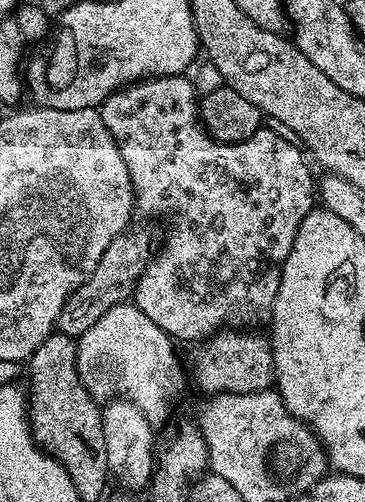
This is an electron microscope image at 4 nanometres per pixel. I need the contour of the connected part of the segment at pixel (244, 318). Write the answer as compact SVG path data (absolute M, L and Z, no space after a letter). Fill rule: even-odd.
M184 74L149 76L136 81L135 84L125 84L114 94L107 96L98 111L106 130L110 130L110 134L122 154L122 162L126 162L126 168L130 170L130 182L136 195L135 211L139 215L141 212L144 216L161 216L162 219L168 220L169 224L168 237L165 238L164 245L161 248L159 245L152 263L148 265L148 269L144 271L142 278L136 284L134 302L138 306L138 310L142 310L142 314L146 314L146 318L150 318L150 322L154 322L154 326L158 326L176 342L181 342L180 340L203 342L209 336L216 335L225 326L232 330L255 329L257 327L255 324L263 316L265 319L271 313L280 285L280 271L284 269L286 258L294 246L294 234L298 234L298 226L302 226L302 218L306 218L306 214L314 207L314 176L312 180L311 174L308 173L309 161L306 159L301 145L293 142L287 135L281 134L279 131L271 132L268 126L261 127L260 131L253 134L251 138L237 144L223 144L213 140L208 135L208 131L204 129L204 125L200 123L195 83Z

